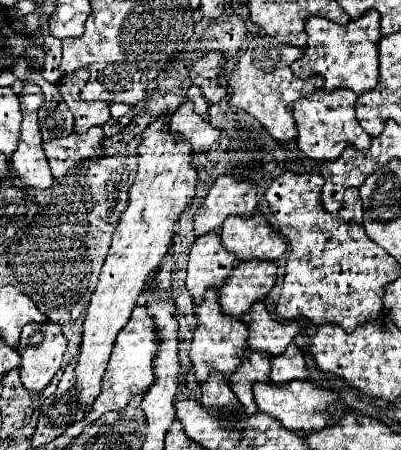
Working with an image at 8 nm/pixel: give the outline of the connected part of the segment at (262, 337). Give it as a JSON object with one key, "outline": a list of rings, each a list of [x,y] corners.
{"outline":[[[261,301],[255,303],[247,313],[247,327],[249,327],[249,339],[247,339],[249,349],[265,351],[271,357],[281,355],[293,341],[293,337],[299,333],[297,321],[279,323],[271,319]]]}

